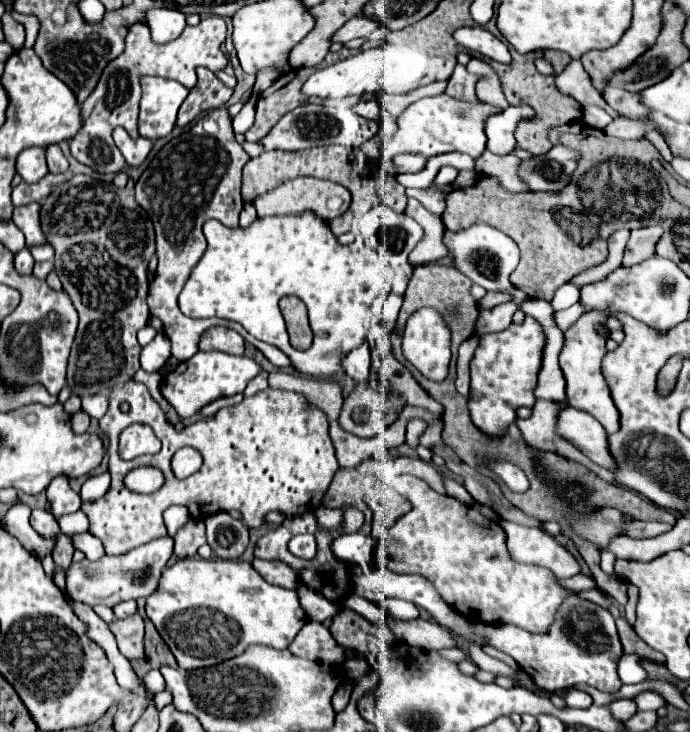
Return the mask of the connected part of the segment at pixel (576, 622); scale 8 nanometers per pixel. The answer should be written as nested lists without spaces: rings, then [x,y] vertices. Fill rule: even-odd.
[[[570,595],[562,601],[556,611],[556,619],[546,633],[530,633],[516,625],[490,625],[486,627],[486,633],[488,643],[510,655],[538,687],[554,691],[560,687],[578,687],[588,683],[606,693],[616,693],[622,687],[616,673],[618,659],[622,657],[622,645],[614,617],[604,607],[580,599],[578,595]]]

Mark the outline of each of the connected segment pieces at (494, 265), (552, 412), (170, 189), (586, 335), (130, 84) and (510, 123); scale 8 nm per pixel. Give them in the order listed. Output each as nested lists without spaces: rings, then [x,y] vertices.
[[[476,225],[476,227],[470,227],[468,231],[460,231],[460,233],[446,231],[444,243],[446,243],[448,251],[454,255],[454,267],[458,271],[462,271],[474,283],[478,283],[480,287],[484,287],[488,291],[510,293],[514,303],[524,303],[528,299],[520,289],[516,289],[508,281],[508,275],[516,269],[518,257],[520,257],[516,243],[508,235],[504,235],[502,231],[494,231],[494,227],[488,227],[488,225]]]
[[[536,401],[534,407],[532,407],[532,415],[528,419],[518,419],[516,425],[518,429],[522,431],[522,437],[524,441],[532,447],[532,449],[540,449],[540,451],[546,451],[546,449],[558,449],[556,453],[566,457],[566,459],[572,459],[588,469],[592,469],[600,479],[604,481],[612,481],[612,473],[604,467],[598,467],[596,463],[592,463],[584,453],[580,453],[578,449],[572,449],[572,445],[564,439],[560,439],[556,433],[554,433],[554,425],[556,425],[556,411],[560,409],[558,403],[548,403],[548,401]]]
[[[220,107],[200,117],[190,131],[166,143],[136,183],[136,203],[140,203],[140,207],[148,213],[156,231],[158,269],[154,281],[150,283],[148,307],[152,315],[162,319],[164,333],[172,343],[172,355],[178,361],[186,361],[198,353],[198,339],[206,329],[214,325],[226,325],[238,331],[258,351],[262,351],[262,355],[272,365],[280,369],[290,367],[290,361],[280,349],[252,339],[252,335],[248,335],[248,331],[244,331],[244,327],[240,327],[238,323],[226,319],[190,319],[182,315],[176,303],[178,293],[184,287],[192,267],[204,253],[206,239],[202,235],[202,225],[208,219],[218,219],[230,229],[238,227],[238,215],[242,211],[240,173],[248,159],[250,157],[246,155],[246,151],[234,139],[226,107]]]
[[[588,313],[588,315],[582,315],[574,325],[570,325],[566,331],[564,331],[564,347],[560,351],[560,367],[562,367],[562,373],[564,379],[566,379],[566,391],[568,391],[568,403],[576,409],[582,409],[590,415],[594,415],[602,427],[606,429],[608,435],[616,433],[620,429],[620,421],[618,421],[618,411],[616,411],[616,405],[612,403],[612,397],[610,397],[610,389],[600,373],[600,361],[602,361],[602,355],[606,353],[606,337],[600,337],[596,333],[596,323],[604,323],[606,317],[602,313]]]
[[[206,17],[196,27],[186,27],[182,35],[164,45],[154,43],[150,35],[150,27],[144,23],[136,23],[130,27],[126,37],[126,49],[120,57],[116,57],[104,69],[96,89],[82,103],[82,127],[76,137],[70,139],[70,153],[76,161],[92,167],[104,175],[116,175],[126,167],[126,161],[120,149],[112,141],[112,131],[122,125],[132,139],[138,139],[138,103],[140,103],[140,75],[160,75],[168,79],[176,79],[180,83],[186,81],[186,87],[192,89],[196,85],[196,67],[208,67],[212,71],[224,69],[228,59],[220,51],[226,39],[226,23],[222,17]]]
[[[520,105],[520,107],[508,107],[506,111],[500,111],[496,115],[490,115],[484,123],[484,133],[488,137],[488,149],[496,155],[506,155],[514,149],[514,129],[520,119],[530,119],[532,109]]]

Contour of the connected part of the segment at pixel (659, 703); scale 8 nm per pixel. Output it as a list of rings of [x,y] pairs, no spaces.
[[[642,691],[638,693],[636,697],[632,697],[632,701],[638,705],[638,711],[646,711],[646,709],[660,709],[666,705],[664,697],[660,697],[658,693],[652,693],[652,691]]]

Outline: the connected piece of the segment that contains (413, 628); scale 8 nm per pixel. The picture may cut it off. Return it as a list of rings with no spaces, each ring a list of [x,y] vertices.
[[[386,615],[386,625],[396,635],[396,639],[408,643],[410,647],[418,647],[424,651],[440,651],[456,647],[454,637],[436,621],[428,619],[398,621],[392,615]]]

